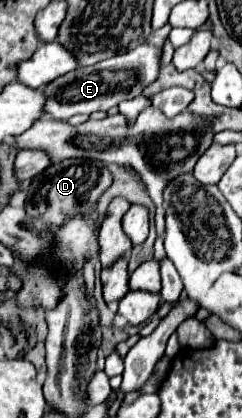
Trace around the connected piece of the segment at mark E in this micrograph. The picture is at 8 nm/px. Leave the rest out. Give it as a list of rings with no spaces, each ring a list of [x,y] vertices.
[[[143,43],[137,49],[127,51],[125,55],[115,55],[91,67],[73,69],[71,73],[65,73],[63,77],[57,77],[55,81],[51,81],[51,85],[43,87],[43,95],[47,97],[43,115],[53,119],[69,119],[77,113],[91,115],[93,111],[107,111],[109,107],[115,107],[125,99],[133,99],[141,95],[141,91],[151,81],[157,79],[159,57],[161,57],[161,49]]]

